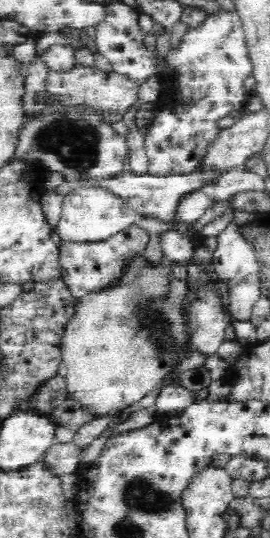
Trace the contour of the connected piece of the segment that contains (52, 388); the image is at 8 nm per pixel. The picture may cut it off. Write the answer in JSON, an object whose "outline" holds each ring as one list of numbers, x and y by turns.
{"outline":[[57,372,40,381,28,394,21,395,17,403,22,411,46,416,55,426,76,432,100,416,99,412,73,399,67,380]]}

